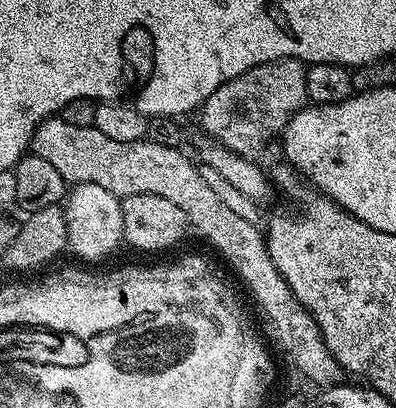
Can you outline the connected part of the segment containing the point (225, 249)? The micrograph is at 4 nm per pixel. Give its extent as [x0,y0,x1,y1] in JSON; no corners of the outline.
[30,116,346,388]

